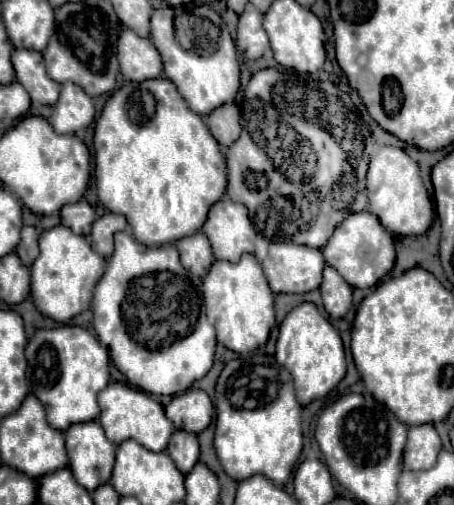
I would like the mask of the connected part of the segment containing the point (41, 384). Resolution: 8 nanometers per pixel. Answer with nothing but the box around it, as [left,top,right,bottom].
[26,325,110,431]

